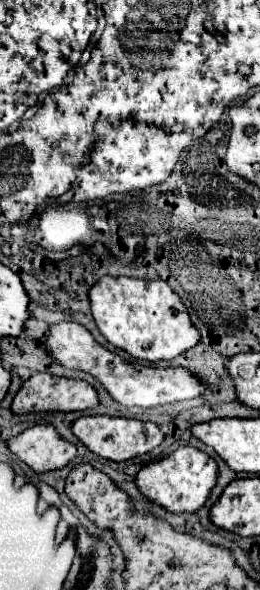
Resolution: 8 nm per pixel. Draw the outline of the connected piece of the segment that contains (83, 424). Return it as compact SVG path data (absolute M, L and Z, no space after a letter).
M81 416L73 424L73 434L97 456L113 460L113 462L125 462L129 458L141 456L145 452L151 452L157 448L165 434L159 430L153 422L141 422L141 420L129 420L129 418L117 418L117 416Z

